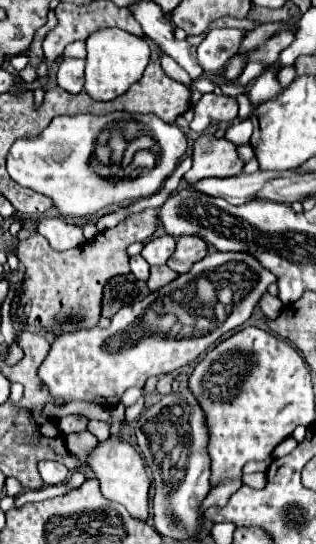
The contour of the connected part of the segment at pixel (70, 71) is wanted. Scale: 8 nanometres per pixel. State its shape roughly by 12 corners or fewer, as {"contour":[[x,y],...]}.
{"contour":[[64,58],[58,86],[70,94],[84,88],[84,60]]}

